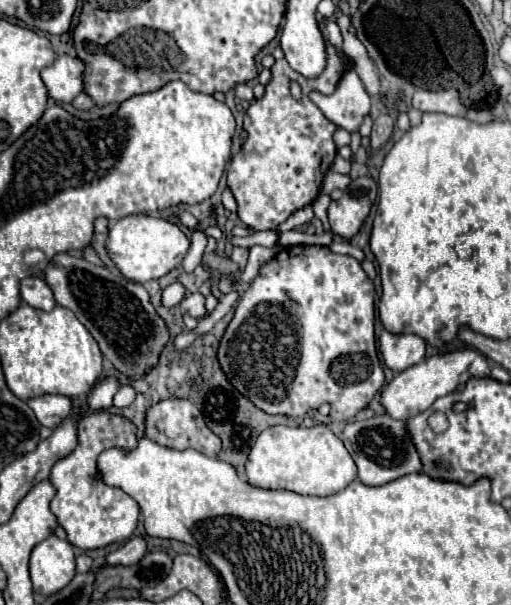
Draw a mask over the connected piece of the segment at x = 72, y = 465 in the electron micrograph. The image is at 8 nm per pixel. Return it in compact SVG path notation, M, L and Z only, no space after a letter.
M93 412L77 422L77 446L75 450L57 460L51 468L51 484L57 488L55 498L51 500L51 510L57 516L57 522L65 528L67 540L81 548L93 550L103 548L113 542L125 542L137 528L139 504L127 496L121 488L107 486L97 468L97 458L107 448L121 448L125 452L137 446L137 428L131 420L111 412Z

